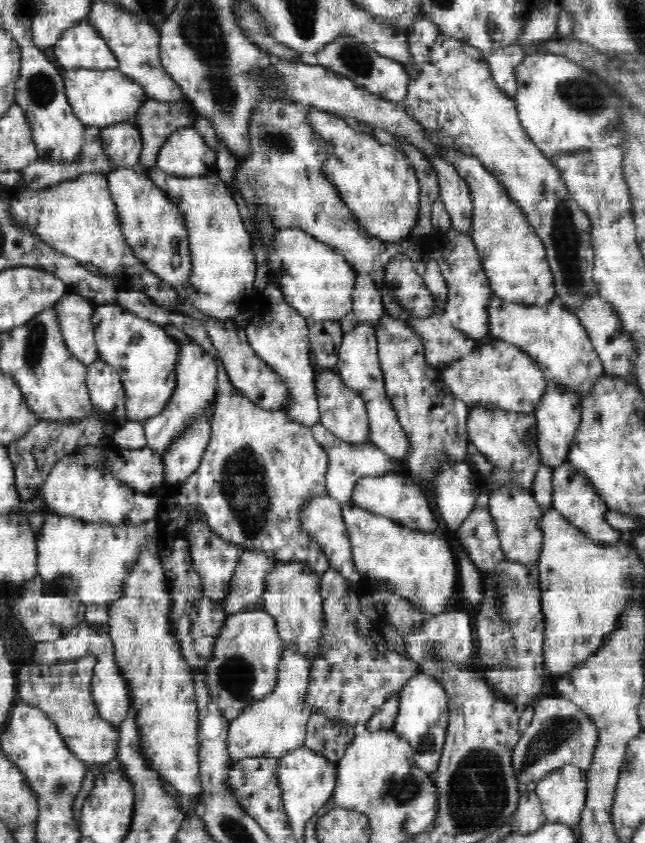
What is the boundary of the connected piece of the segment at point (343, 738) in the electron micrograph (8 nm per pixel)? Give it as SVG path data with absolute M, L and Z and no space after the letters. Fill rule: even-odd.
M311 713L305 729L304 746L335 765L344 756L357 731L350 725L328 726L328 717L320 713Z

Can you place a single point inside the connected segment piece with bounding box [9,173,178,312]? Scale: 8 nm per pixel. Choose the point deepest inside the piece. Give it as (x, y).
(78, 218)

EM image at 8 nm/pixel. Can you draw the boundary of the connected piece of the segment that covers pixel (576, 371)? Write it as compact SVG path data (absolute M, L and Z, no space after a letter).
M493 294L489 303L490 335L496 340L520 346L543 367L547 381L571 389L578 398L588 396L592 386L605 374L602 361L579 318L557 300L544 306L518 305L502 301Z

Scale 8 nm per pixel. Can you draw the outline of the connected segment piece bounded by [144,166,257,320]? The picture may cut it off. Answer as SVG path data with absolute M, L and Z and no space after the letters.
M157 166L144 170L144 174L167 194L168 200L177 206L184 217L192 261L184 286L188 302L214 319L234 318L244 310L244 300L252 296L257 265L252 241L238 213L233 193L218 175L177 177Z

